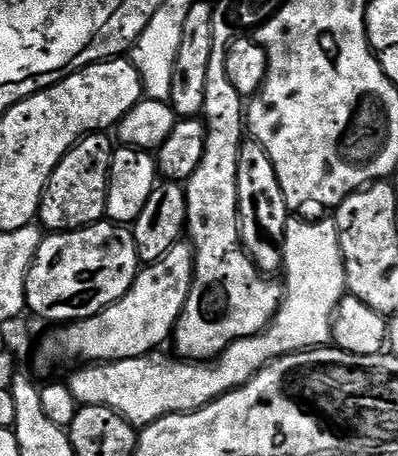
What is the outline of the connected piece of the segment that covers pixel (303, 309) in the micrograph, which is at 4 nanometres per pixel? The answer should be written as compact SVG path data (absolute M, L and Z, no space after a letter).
M300 216L289 217L288 223L285 226L284 260L282 269L282 301L280 309L277 310L276 315L272 317L272 322L268 325L267 330L263 330L261 334L255 334L254 336L243 338L234 344L230 344L223 352L221 352L220 357L215 360L181 360L176 356L167 358L167 356L164 355L164 352L153 352L151 354L143 354L137 358L131 358L130 360L118 360L117 362L102 362L99 364L85 365L83 368L75 371L77 374L74 375L72 379L67 379L66 385L72 389L76 401L80 406L105 406L114 412L118 412L128 423L130 423L130 425L137 428L143 428L150 424L154 424L154 420L165 418L171 414L189 414L195 410L200 410L204 406L210 405L211 402L216 402L222 395L228 394L231 390L237 390L239 386L245 386L247 382L260 371L260 369L268 365L269 362L276 361L277 358L281 358L287 354L296 354L300 350L314 350L327 347L329 343L332 342L332 319L336 317L336 310L339 308L341 300L346 296L347 288L348 281L346 280L346 268L344 267L344 257L342 256L340 237L338 236L338 228L336 227L335 221L333 221L331 217L328 217L322 219L321 222L303 222L303 220L300 219Z

